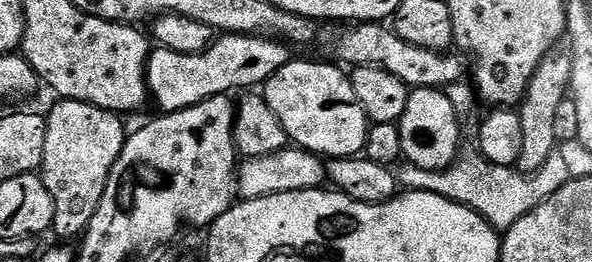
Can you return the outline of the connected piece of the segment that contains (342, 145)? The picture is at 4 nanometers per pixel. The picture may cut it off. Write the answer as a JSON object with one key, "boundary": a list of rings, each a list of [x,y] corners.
{"boundary":[[[291,59],[265,82],[263,96],[294,146],[325,159],[355,157],[365,152],[371,123],[365,118],[363,107],[359,107],[359,99],[355,99],[349,73],[333,65]]]}

